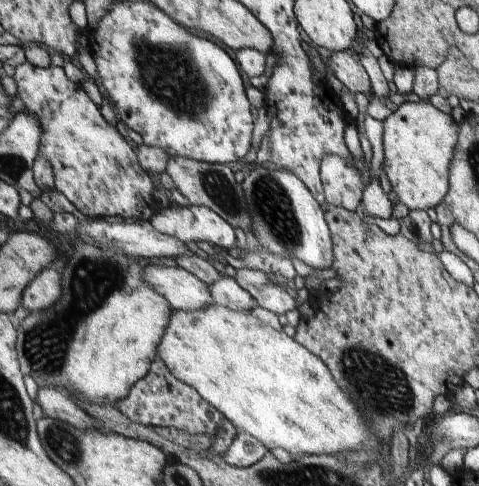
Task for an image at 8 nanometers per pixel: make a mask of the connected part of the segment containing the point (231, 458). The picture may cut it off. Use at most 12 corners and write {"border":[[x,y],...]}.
{"border":[[240,432],[227,454],[235,467],[264,460],[270,450],[252,434]]}

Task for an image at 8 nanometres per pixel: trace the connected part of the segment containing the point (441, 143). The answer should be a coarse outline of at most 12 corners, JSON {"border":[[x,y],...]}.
{"border":[[427,101],[384,120],[382,170],[410,210],[450,189],[457,123]]}

